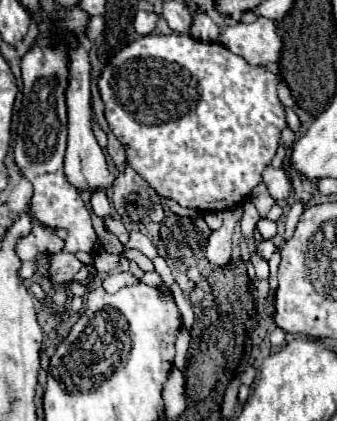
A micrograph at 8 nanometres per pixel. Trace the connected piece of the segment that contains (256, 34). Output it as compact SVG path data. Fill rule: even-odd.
M258 18L252 24L236 24L236 26L228 26L222 34L220 34L220 44L226 46L230 52L242 56L248 64L252 66L268 66L278 62L280 58L280 48L282 48L282 40L276 34L276 26L272 20L268 18Z

